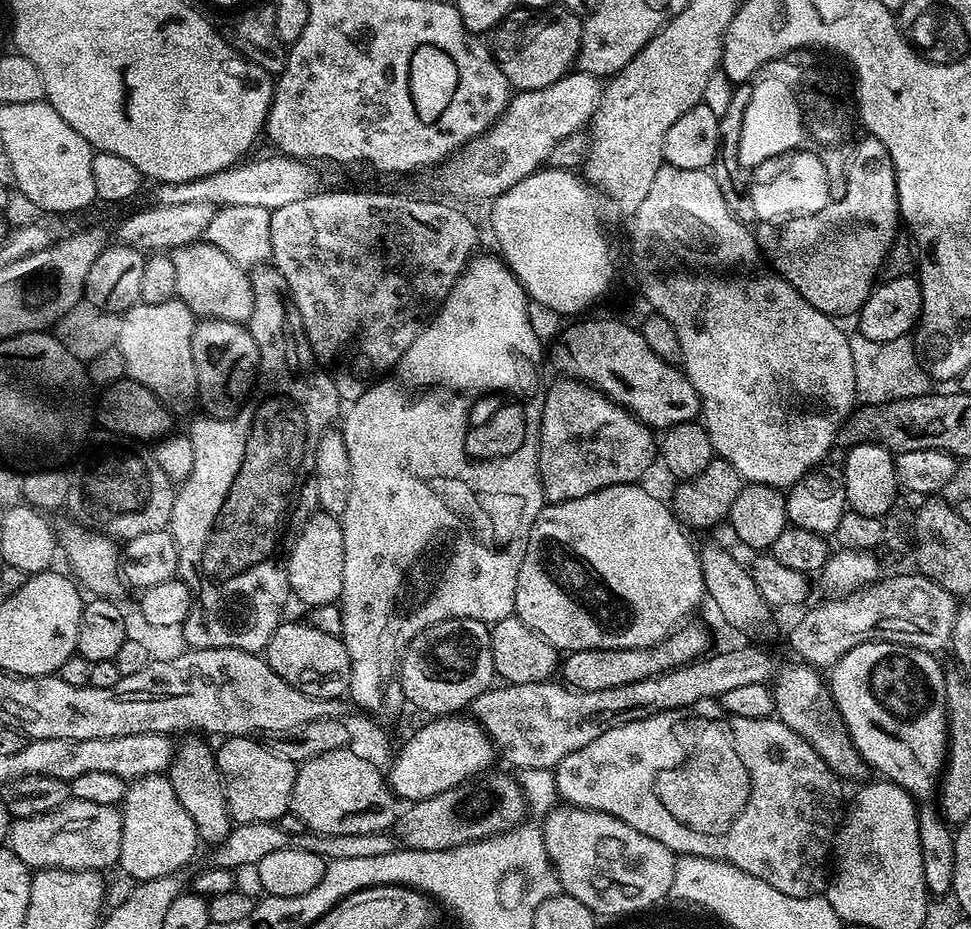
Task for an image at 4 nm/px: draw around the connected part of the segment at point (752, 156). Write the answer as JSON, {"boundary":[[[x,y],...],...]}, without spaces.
{"boundary":[[[791,59],[771,60],[763,65],[752,80],[750,103],[743,114],[742,133],[736,158],[743,169],[753,170],[764,160],[797,149],[804,139],[803,116],[799,93],[804,70]]]}

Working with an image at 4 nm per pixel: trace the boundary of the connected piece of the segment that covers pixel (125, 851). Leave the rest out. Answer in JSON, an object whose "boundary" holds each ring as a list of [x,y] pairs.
{"boundary":[[[167,775],[143,776],[129,783],[122,801],[122,846],[119,871],[124,871],[132,882],[177,875],[192,860],[196,844],[201,838],[196,833],[194,818],[186,814],[174,786]]]}

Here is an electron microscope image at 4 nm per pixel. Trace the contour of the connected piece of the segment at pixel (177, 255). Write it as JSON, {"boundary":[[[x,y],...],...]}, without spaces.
{"boundary":[[[210,242],[173,248],[170,255],[174,270],[178,273],[176,295],[186,306],[190,306],[197,318],[247,325],[248,319],[254,314],[254,290],[249,269],[222,254],[222,250]]]}

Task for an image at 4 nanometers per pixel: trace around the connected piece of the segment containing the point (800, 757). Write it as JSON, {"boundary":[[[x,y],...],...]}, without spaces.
{"boundary":[[[716,700],[694,702],[690,706],[666,710],[641,720],[626,722],[622,726],[614,726],[606,730],[606,734],[598,734],[594,742],[586,742],[582,750],[574,750],[566,754],[566,758],[562,758],[562,762],[558,762],[554,769],[556,795],[565,805],[610,814],[626,822],[626,826],[634,826],[638,834],[646,834],[646,838],[654,838],[654,842],[662,842],[662,846],[681,856],[701,856],[730,862],[738,866],[738,870],[746,870],[746,874],[754,874],[754,878],[762,878],[762,882],[774,886],[774,890],[782,890],[782,894],[790,894],[794,898],[819,896],[828,887],[830,857],[834,852],[838,817],[842,812],[840,784],[842,785],[841,777],[837,776],[834,770],[830,770],[830,766],[813,750],[810,742],[794,734],[794,730],[790,730],[781,720],[738,718],[727,712]]]}

